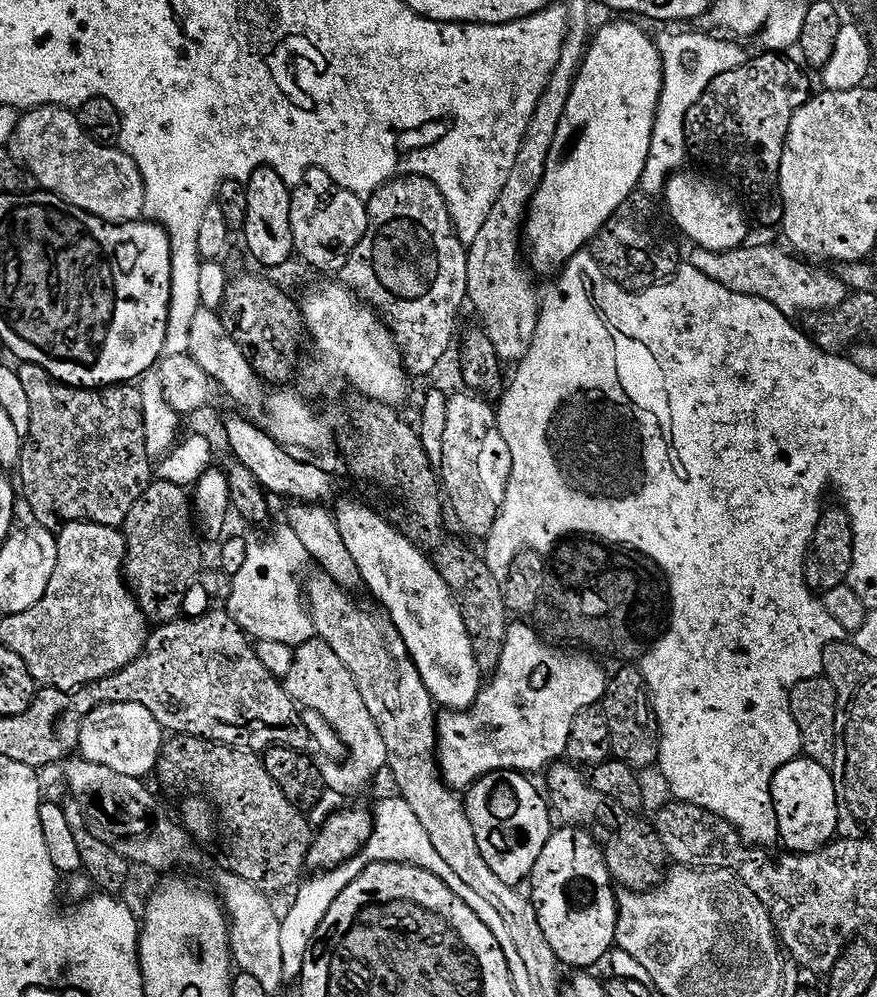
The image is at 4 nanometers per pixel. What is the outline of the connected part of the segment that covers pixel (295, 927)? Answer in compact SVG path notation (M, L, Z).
M399 798L386 800L374 808L373 830L365 846L352 860L346 861L332 871L321 871L313 875L313 880L305 879L295 889L296 897L288 908L288 913L282 916L281 944L282 944L282 974L285 981L299 981L306 954L310 950L310 942L314 942L314 934L318 934L318 926L322 926L322 918L326 918L326 910L334 906L334 898L362 874L372 864L411 864L413 868L420 868L424 862L424 852L428 848L430 834L418 822L416 815L410 811L406 802Z

